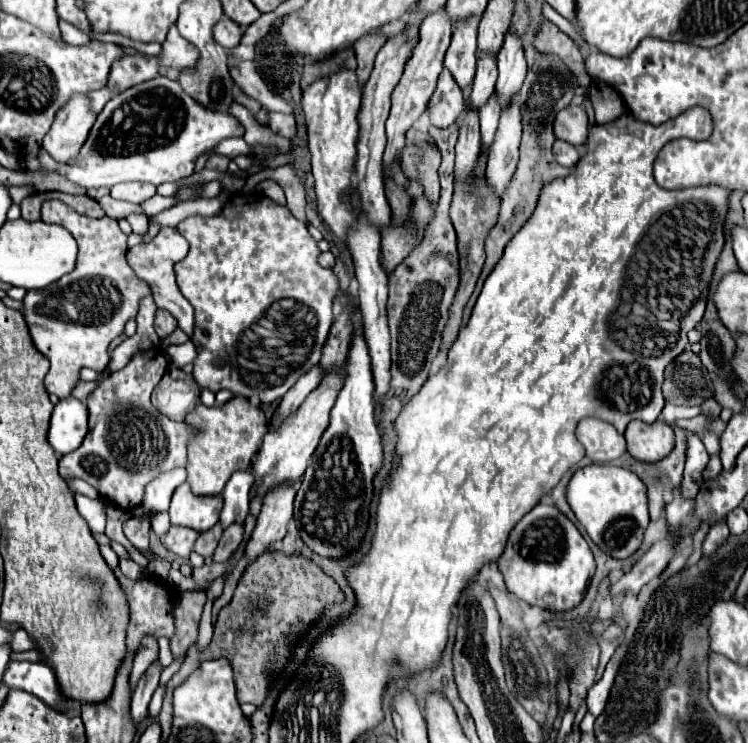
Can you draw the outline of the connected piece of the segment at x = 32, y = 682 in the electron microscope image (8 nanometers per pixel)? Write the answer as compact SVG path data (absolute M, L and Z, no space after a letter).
M10 662L4 674L4 684L30 692L44 700L52 708L60 708L60 688L56 688L56 676L48 664L42 662Z

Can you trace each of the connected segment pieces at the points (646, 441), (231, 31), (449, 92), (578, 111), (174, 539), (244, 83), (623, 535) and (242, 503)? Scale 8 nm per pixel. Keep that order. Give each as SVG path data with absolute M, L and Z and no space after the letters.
M634 420L632 424L628 424L624 438L630 456L640 462L662 460L674 448L672 428L658 420L652 424Z
M222 16L222 18L216 22L212 34L214 34L214 40L216 40L222 48L228 48L228 50L230 50L230 48L234 48L234 46L240 42L240 38L242 38L242 28L236 26L230 18Z
M444 68L444 72L440 74L436 92L432 94L426 114L430 118L430 122L438 128L446 128L450 126L464 110L464 96L460 86L452 80L452 74L448 72L448 68Z
M570 104L560 110L554 120L554 136L572 146L582 146L588 138L588 116L584 108Z
M170 526L170 530L168 530L160 540L162 540L162 544L164 544L170 552L174 552L174 554L178 554L178 556L182 556L182 558L188 558L190 552L192 552L192 546L194 546L194 542L196 542L196 538L198 538L198 532L192 530L192 528Z
M253 61L241 62L234 67L234 70L230 70L230 74L232 74L234 82L242 88L242 92L246 92L248 96L258 100L269 111L292 114L292 106L284 98L278 98L276 94L272 94L268 90L268 86L262 82L262 77L256 72Z
M590 464L586 468L580 468L568 482L566 500L572 512L576 514L578 522L586 528L592 542L612 558L630 558L642 544L644 530L650 518L646 488L640 482L642 480L630 470L606 464Z
M234 472L224 486L224 508L220 514L220 524L226 528L232 522L244 522L248 514L248 492L252 488L252 472Z

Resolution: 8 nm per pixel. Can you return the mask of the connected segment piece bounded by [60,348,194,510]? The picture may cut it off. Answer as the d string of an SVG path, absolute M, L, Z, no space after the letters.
M152 348L152 352L140 352L140 356L132 356L124 370L112 372L96 390L88 396L88 412L90 412L90 430L80 444L80 448L64 454L60 458L60 476L76 476L94 486L102 498L112 502L122 510L134 510L144 500L144 488L160 474L178 466L186 466L186 444L190 434L194 432L186 422L172 422L164 414L160 414L152 402L150 394L160 382L168 368L168 360L162 348Z

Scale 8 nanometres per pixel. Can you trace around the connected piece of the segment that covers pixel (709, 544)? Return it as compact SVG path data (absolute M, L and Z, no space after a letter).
M724 522L712 526L710 532L708 532L708 536L704 538L702 554L704 554L704 556L710 556L712 552L716 552L716 548L718 548L720 544L724 544L724 540L728 538L728 534L730 534L730 530L728 530L728 526L726 526Z

